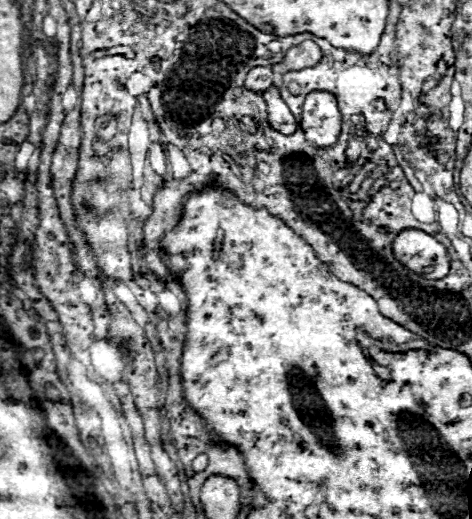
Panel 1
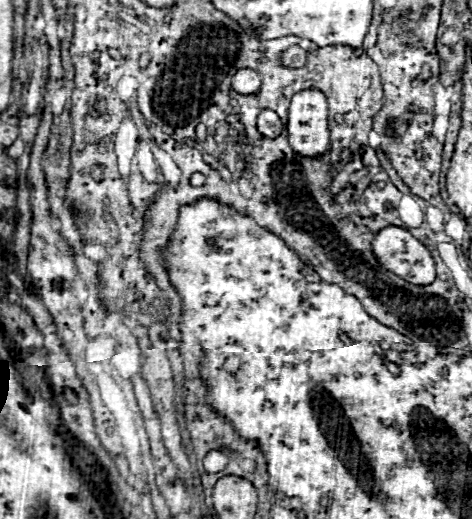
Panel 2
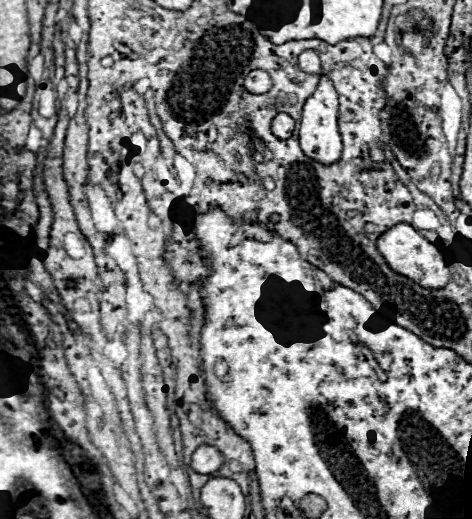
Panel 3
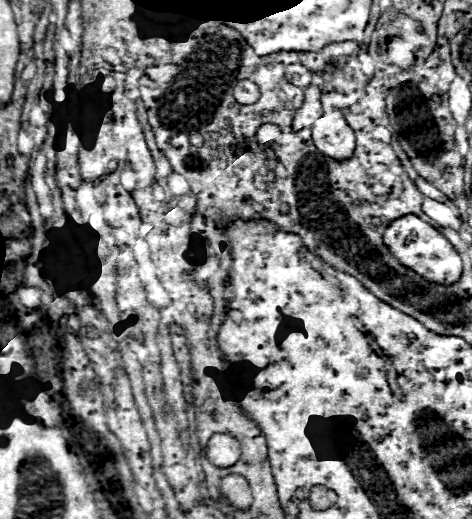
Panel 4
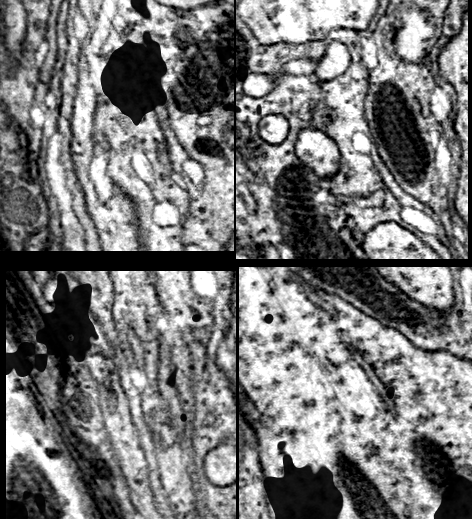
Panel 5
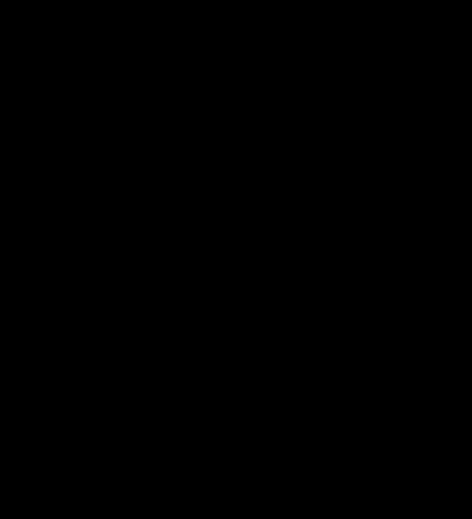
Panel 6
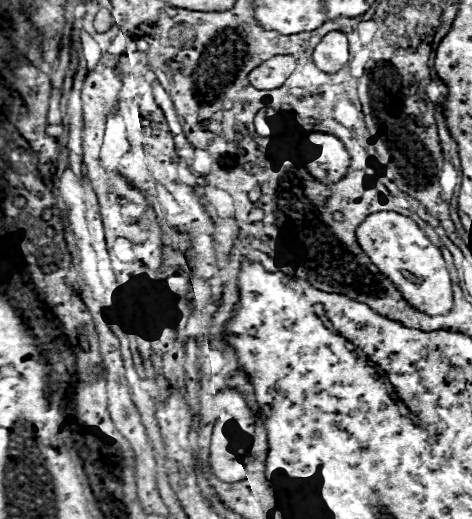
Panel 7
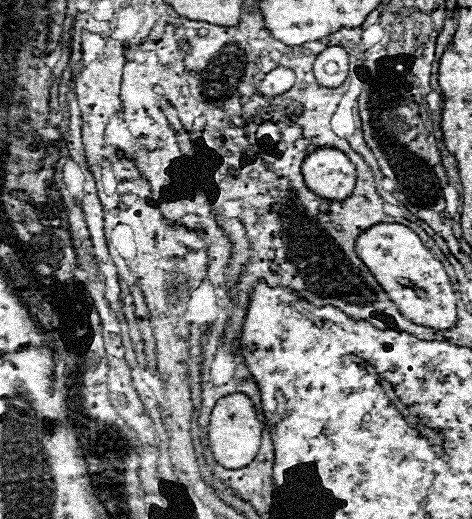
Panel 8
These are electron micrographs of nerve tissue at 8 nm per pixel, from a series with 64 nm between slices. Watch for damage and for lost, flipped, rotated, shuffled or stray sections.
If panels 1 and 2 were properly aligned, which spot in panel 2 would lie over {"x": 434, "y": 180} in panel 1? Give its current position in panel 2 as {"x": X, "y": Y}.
{"x": 421, "y": 181}

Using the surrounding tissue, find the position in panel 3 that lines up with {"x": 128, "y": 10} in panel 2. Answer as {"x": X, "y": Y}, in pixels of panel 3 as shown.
{"x": 141, "y": 9}

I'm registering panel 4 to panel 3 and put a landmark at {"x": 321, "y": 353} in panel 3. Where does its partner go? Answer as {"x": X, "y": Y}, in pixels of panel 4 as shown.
{"x": 333, "y": 344}

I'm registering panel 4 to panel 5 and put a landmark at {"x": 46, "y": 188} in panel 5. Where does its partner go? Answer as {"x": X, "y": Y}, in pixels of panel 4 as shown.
{"x": 36, "y": 206}

